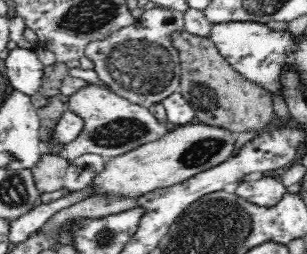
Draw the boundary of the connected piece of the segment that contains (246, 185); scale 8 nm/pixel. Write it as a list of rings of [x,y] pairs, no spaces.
[[[261,177],[258,180],[243,180],[234,193],[259,206],[273,206],[286,193],[286,186],[274,177]]]

